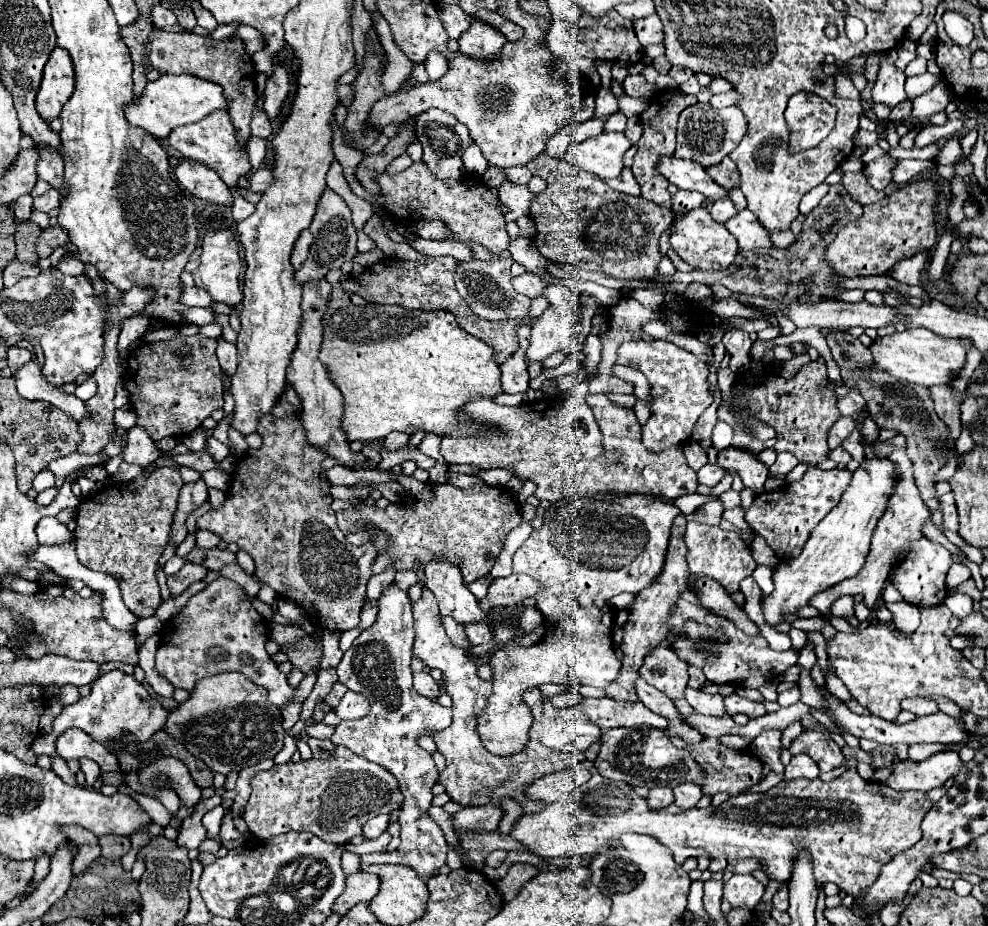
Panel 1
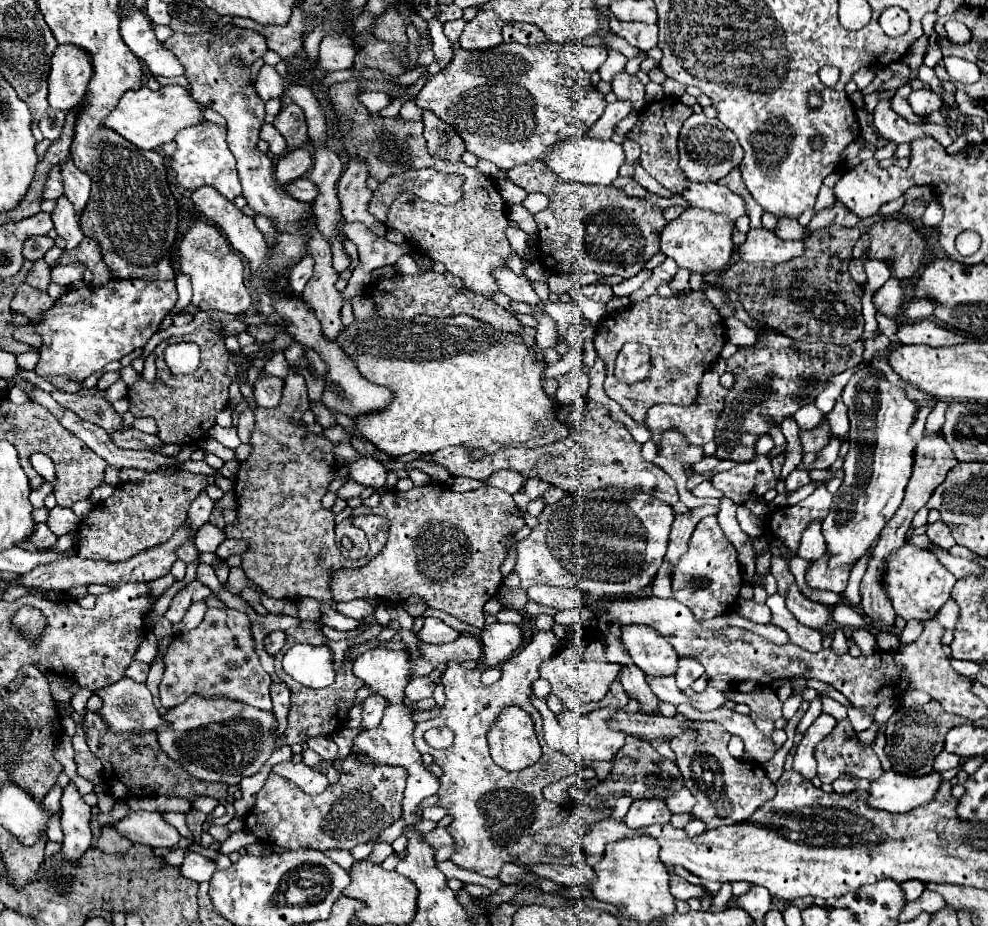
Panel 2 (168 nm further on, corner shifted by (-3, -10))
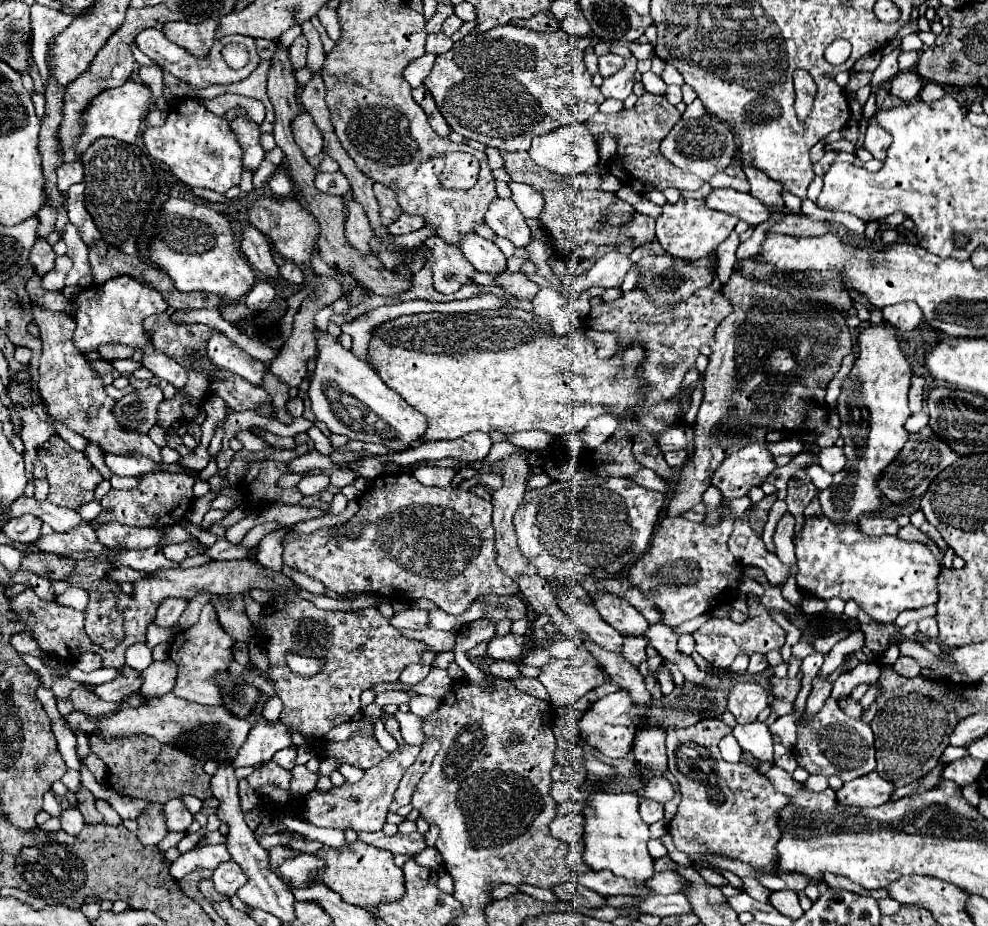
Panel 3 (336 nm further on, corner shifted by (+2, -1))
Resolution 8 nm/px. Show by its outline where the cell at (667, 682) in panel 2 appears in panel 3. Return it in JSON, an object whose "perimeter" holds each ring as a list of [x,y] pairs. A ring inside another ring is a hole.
{"perimeter":[[[625,637],[625,641],[623,641],[623,657],[631,665],[639,667],[643,661],[649,659],[647,653],[645,653],[645,647],[647,647],[647,641],[637,639],[637,637]]]}

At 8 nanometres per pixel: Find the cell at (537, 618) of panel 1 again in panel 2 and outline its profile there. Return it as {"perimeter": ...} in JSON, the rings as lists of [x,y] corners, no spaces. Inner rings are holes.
{"perimeter":[[[552,630],[534,634],[530,644],[526,644],[518,654],[512,656],[512,660],[506,662],[506,668],[502,668],[502,678],[492,686],[484,686],[480,682],[478,670],[466,670],[458,662],[450,662],[440,678],[446,692],[446,704],[436,718],[418,722],[414,728],[414,744],[418,752],[428,752],[442,768],[442,776],[438,778],[440,790],[436,792],[436,806],[442,806],[454,818],[448,826],[448,832],[454,840],[454,854],[450,856],[450,862],[454,862],[458,868],[486,876],[498,876],[500,868],[508,862],[532,866],[550,858],[544,848],[546,844],[554,844],[558,826],[564,822],[568,812],[558,804],[546,802],[542,788],[582,770],[574,760],[546,746],[542,738],[542,716],[530,702],[532,680],[540,676],[540,666],[552,658],[558,644],[560,640]],[[506,706],[522,708],[530,714],[534,724],[538,724],[542,758],[534,766],[520,772],[506,772],[496,766],[486,744],[486,718],[498,718]],[[432,726],[452,728],[454,744],[446,750],[428,746],[422,736]]]}

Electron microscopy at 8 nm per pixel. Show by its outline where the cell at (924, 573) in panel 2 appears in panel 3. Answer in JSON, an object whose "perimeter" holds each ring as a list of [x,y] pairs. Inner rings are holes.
{"perimeter":[[[825,515],[811,517],[805,521],[803,533],[795,537],[795,553],[797,553],[797,585],[805,591],[811,591],[815,597],[829,599],[855,599],[859,607],[865,609],[875,621],[893,623],[895,617],[905,609],[921,609],[927,605],[935,605],[939,599],[937,593],[937,575],[941,565],[937,563],[935,555],[923,543],[905,541],[897,535],[881,535],[881,537],[867,537],[861,533],[857,525],[835,525]]]}

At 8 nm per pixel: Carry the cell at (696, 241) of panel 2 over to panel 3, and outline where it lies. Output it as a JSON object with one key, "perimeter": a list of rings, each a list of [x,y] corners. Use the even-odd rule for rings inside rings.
{"perimeter":[[[679,199],[677,203],[663,205],[663,213],[657,217],[657,241],[667,255],[679,257],[683,261],[697,261],[713,255],[717,245],[729,237],[737,221],[739,219],[733,215],[709,209],[703,201]]]}

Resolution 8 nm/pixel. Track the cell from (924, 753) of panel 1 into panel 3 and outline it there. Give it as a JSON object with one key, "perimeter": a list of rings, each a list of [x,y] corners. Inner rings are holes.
{"perimeter":[[[949,745],[949,747],[943,751],[941,759],[943,759],[945,763],[951,763],[951,761],[955,761],[955,759],[961,759],[961,757],[965,757],[965,755],[969,755],[965,747],[951,747],[951,745]]]}

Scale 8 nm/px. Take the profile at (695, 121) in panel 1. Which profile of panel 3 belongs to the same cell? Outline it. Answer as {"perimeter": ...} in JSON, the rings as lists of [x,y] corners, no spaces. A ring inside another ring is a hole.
{"perimeter":[[[703,115],[699,119],[679,119],[671,133],[665,137],[665,141],[661,141],[661,153],[673,165],[689,173],[695,173],[703,181],[709,181],[715,173],[723,171],[737,155],[731,129],[711,115]]]}

